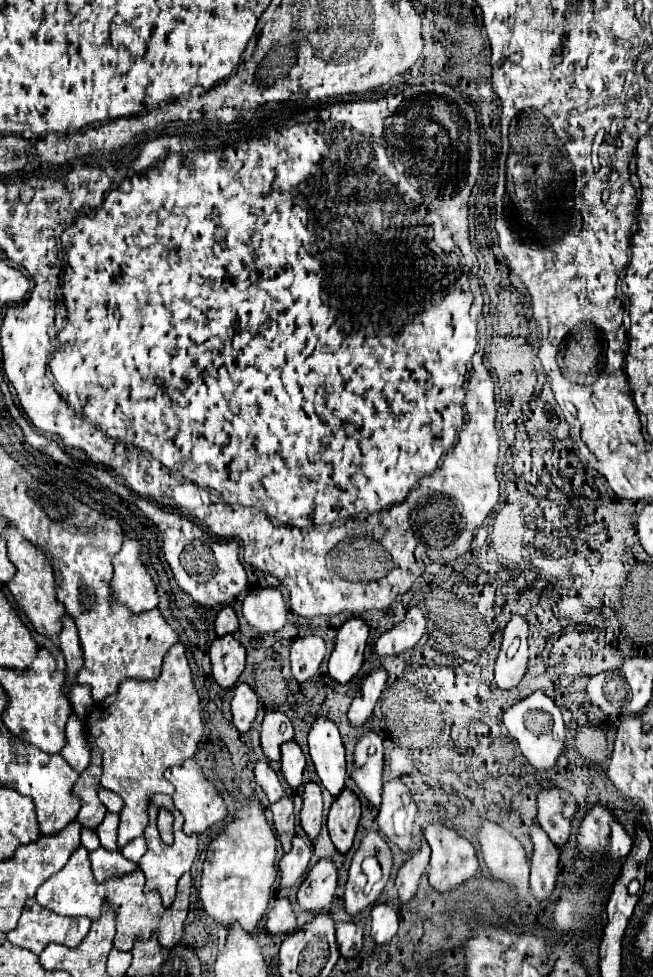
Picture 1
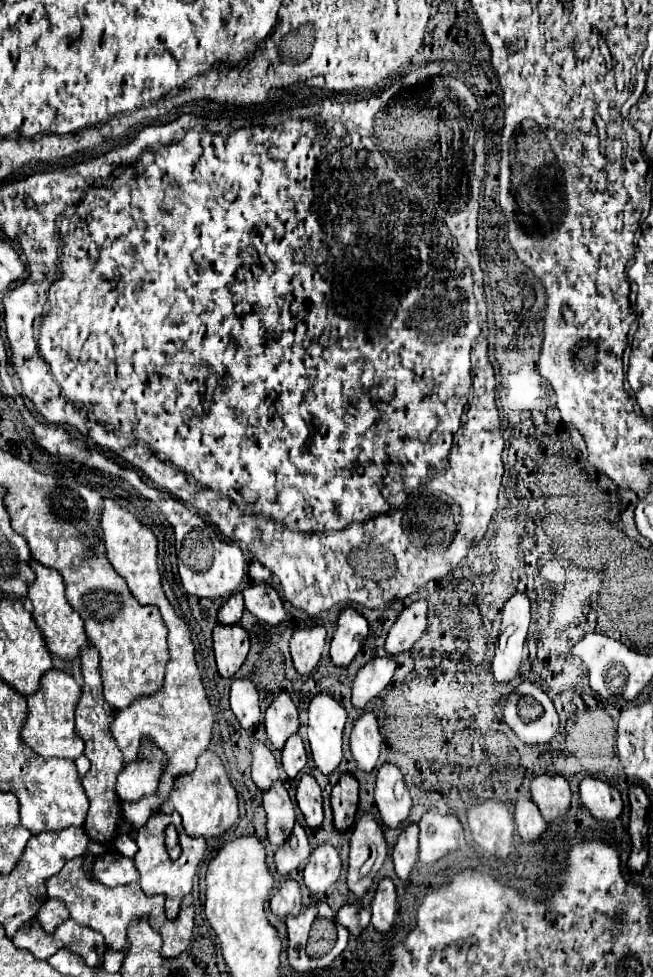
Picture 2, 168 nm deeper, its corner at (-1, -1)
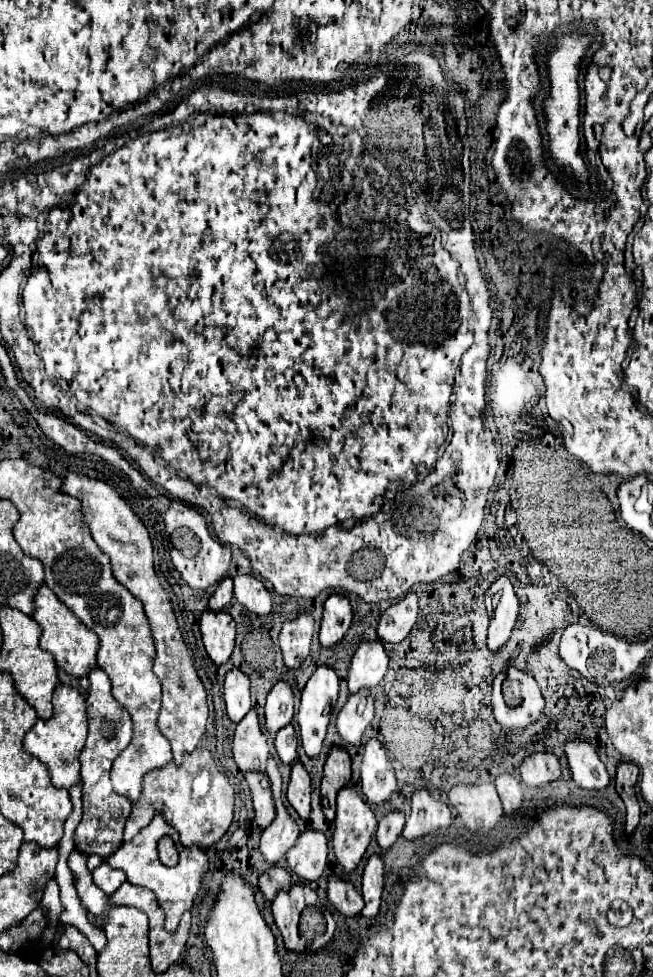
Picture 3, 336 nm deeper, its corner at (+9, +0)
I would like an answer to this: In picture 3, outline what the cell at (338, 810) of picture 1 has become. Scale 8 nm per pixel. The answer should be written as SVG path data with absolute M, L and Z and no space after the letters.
M334 746L326 760L322 788L320 788L324 816L330 822L336 818L336 796L348 784L348 780L350 780L350 758L348 758L346 750Z

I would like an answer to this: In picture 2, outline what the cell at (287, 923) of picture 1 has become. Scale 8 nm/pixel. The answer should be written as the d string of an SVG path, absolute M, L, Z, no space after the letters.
M286 879L270 899L270 909L278 917L298 915L302 911L302 893L296 879Z

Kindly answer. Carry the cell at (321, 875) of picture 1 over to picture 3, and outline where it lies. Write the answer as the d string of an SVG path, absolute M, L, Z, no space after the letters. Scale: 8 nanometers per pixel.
M304 830L286 854L288 866L304 882L316 882L328 868L328 840L318 830Z

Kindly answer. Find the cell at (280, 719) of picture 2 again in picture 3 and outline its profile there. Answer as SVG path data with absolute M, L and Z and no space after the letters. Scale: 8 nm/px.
M278 682L268 694L264 710L266 710L266 730L270 734L276 734L280 728L288 726L294 714L292 688L286 682Z

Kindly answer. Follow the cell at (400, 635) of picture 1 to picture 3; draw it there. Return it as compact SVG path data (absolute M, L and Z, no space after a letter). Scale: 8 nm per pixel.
M410 592L380 616L378 638L386 644L402 642L414 628L416 618L418 618L418 598L414 592Z

